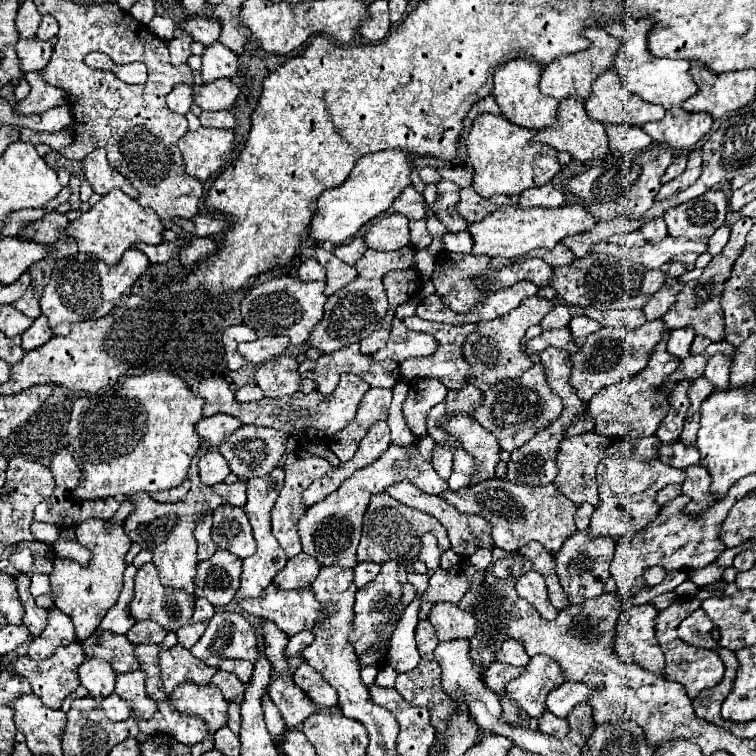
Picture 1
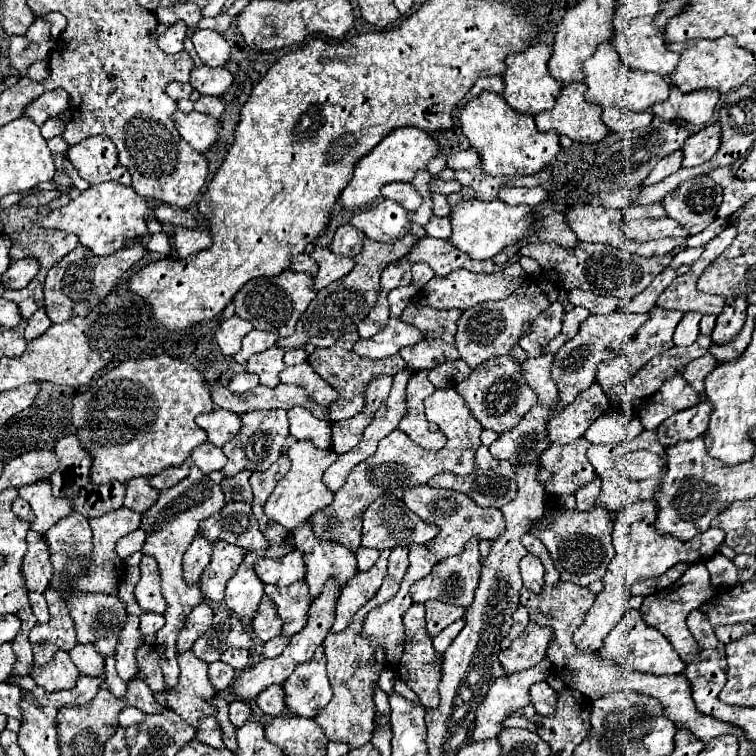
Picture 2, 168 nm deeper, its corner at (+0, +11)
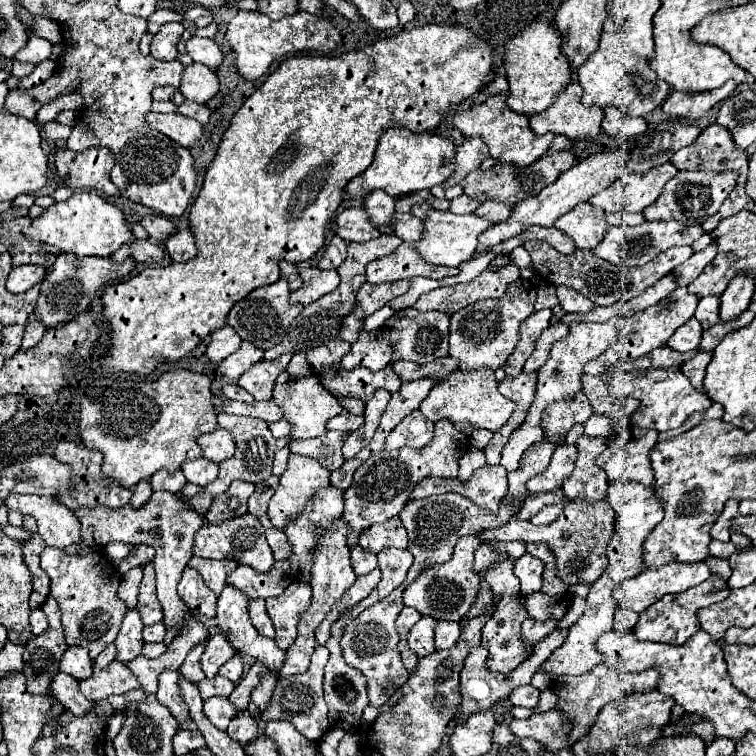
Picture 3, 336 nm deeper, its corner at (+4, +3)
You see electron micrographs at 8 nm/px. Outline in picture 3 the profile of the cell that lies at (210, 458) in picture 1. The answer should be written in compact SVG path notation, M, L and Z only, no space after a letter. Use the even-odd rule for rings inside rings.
M196 458L196 460L186 460L182 464L182 472L188 482L198 484L198 486L206 486L208 482L216 480L218 466L206 458Z

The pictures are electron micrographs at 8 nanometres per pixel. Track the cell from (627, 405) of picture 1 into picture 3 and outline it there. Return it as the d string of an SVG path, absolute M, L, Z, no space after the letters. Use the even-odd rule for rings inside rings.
M678 286L676 292L672 292L672 296L666 298L666 302L658 302L658 304L654 304L642 312L628 316L618 326L618 340L608 346L608 352L604 352L596 360L590 360L588 364L584 364L584 372L586 374L604 374L606 366L614 366L622 358L640 358L640 356L652 352L654 348L664 346L668 342L668 338L694 316L696 306L698 306L698 298L692 296L684 286L682 288Z

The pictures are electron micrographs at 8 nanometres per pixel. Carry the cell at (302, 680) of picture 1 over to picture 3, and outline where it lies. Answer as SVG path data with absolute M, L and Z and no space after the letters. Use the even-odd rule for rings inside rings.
M318 646L312 654L312 662L308 672L304 674L296 674L296 676L286 676L286 678L278 678L278 684L272 692L272 700L268 702L268 708L260 710L260 718L264 722L270 720L288 720L304 738L308 740L320 740L328 726L328 708L322 696L322 676L324 676L324 666L328 660L328 648L326 646Z

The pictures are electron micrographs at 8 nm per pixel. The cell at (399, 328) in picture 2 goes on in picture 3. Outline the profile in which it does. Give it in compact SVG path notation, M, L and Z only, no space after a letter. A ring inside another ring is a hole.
M382 330L374 332L360 332L358 340L352 344L350 352L342 358L342 368L352 370L358 366L370 368L370 370L382 370L388 366L392 356L392 348L386 344Z

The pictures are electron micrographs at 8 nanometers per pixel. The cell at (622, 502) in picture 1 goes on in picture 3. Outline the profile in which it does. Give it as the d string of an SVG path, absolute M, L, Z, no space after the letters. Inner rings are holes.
M634 428L626 442L612 442L596 460L606 470L608 480L632 480L646 486L654 484L654 470L648 452L658 442L656 430Z

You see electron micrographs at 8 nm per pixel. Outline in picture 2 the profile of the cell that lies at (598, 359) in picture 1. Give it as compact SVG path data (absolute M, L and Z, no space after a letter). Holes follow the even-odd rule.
M612 312L608 316L590 316L588 320L584 320L580 324L578 334L568 340L554 356L554 364L552 364L552 378L556 380L558 388L560 388L560 404L556 404L552 410L552 416L558 414L564 406L572 404L576 400L576 396L584 390L588 390L592 386L592 382L596 380L596 372L598 372L598 364L602 364L604 360L612 360L614 356L618 356L622 344L636 336L638 328L648 320L646 314L630 314L630 312Z

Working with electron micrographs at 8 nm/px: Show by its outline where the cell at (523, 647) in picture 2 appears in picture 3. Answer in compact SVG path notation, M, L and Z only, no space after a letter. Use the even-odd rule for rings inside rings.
M528 618L528 620L522 624L522 638L524 638L526 646L532 648L532 646L534 646L536 642L540 642L546 634L550 634L556 626L558 626L558 620L544 620L544 622L538 622L538 620Z

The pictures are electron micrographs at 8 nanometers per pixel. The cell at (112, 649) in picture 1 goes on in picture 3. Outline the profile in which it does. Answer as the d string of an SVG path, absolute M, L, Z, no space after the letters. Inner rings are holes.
M82 542L78 544L82 546L82 554L80 556L70 556L60 548L44 548L40 560L42 560L42 570L48 574L50 578L50 596L58 602L60 612L62 612L62 628L64 628L64 638L68 646L84 646L90 650L90 658L96 660L96 656L116 640L116 634L120 630L120 622L126 614L126 604L116 596L118 584L120 584L120 572L116 572L116 566L98 550L92 550L88 546L84 546Z

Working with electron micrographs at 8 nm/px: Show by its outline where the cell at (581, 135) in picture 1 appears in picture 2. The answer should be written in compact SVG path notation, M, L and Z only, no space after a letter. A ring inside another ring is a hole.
M584 82L564 84L554 108L548 112L540 112L534 118L538 130L556 130L558 134L564 134L574 142L600 142L608 134L608 128L600 118L602 108L596 104L588 104L584 100L584 92Z

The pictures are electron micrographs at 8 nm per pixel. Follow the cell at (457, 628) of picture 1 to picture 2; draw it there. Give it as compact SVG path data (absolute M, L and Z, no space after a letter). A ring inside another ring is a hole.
M428 600L424 606L426 606L426 628L428 628L430 636L436 636L440 630L444 630L452 622L460 620L466 612L464 606L448 604L448 602L440 602L440 600L438 602Z

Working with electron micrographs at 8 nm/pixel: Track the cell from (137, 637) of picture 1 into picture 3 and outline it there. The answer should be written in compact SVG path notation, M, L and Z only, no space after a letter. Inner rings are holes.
M162 622L154 626L144 626L144 642L162 642L166 634L166 626Z

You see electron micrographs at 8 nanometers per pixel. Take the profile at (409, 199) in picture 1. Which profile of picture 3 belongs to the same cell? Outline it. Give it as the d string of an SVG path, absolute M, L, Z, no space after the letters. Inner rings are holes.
M376 190L364 196L362 208L368 212L372 224L388 224L390 216L394 214L394 198L382 190Z

